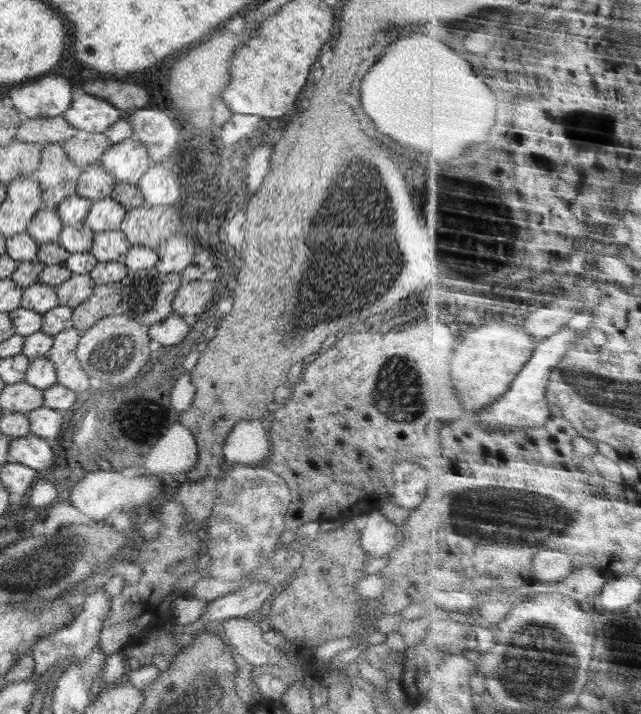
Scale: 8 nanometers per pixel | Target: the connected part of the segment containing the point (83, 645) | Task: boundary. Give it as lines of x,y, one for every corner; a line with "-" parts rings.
102,587
92,591
92,593
85,596
82,606
77,609
75,619
68,626
38,639
38,642
31,651
31,655
34,657
34,672
32,677
37,682
50,668
54,660
60,658
64,660
66,658
68,660
84,660
87,656
91,655
93,648
99,646
104,619
111,611
112,598

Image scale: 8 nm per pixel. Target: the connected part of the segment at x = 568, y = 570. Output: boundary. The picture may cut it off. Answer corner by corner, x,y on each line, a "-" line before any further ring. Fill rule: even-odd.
546,549
534,559
534,572
547,582
564,581
575,571
573,556
562,550

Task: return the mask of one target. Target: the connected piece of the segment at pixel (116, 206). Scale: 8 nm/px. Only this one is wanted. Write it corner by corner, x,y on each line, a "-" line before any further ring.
111,197
93,201
84,222
94,233
102,231
120,231
127,208

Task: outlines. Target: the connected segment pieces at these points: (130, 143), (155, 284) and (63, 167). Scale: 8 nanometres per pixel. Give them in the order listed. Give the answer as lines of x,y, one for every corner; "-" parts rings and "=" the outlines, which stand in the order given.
135,137
108,147
100,166
111,174
116,182
137,185
142,175
153,165
145,144
=
152,267
148,270
129,270
119,283
121,284
121,299
115,314
129,316
146,326
162,322
174,314
173,300
177,291
176,288
182,286
181,275
164,274
=
46,143
35,178
42,189
42,208
56,210
60,201
76,194
77,180
84,173
65,153
62,143

